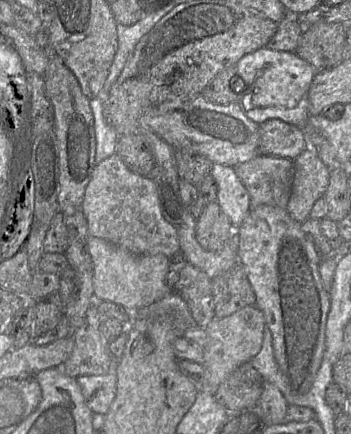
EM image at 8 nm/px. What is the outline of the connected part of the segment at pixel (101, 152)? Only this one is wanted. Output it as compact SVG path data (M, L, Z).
M101 97L90 99L92 109L95 133L96 133L96 164L116 153L118 133L108 123L104 116L104 108Z

